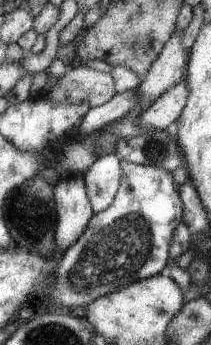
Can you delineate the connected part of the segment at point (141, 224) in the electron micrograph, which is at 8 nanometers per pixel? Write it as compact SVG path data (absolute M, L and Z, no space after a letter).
M121 162L121 184L116 201L107 210L95 213L79 240L67 249L56 272L56 285L45 298L49 298L47 311L53 306L81 306L84 309L99 297L132 282L153 277L161 272L169 258L170 241L174 230L181 224L182 199L173 182L171 172L155 165L136 165Z

